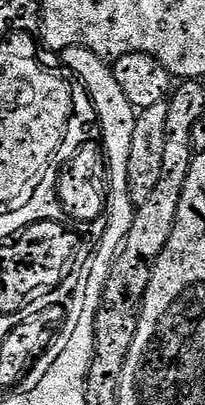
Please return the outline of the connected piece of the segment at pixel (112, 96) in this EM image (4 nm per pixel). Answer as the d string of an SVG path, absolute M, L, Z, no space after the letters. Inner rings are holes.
M68 45L62 50L63 63L77 76L76 79L88 90L95 111L102 115L105 128L106 147L103 149L103 159L110 159L110 173L106 181L118 182L120 175L127 175L128 161L132 149L132 138L138 120L138 113L127 99L125 93L118 85L115 70L109 62L98 54L90 51L83 45Z

